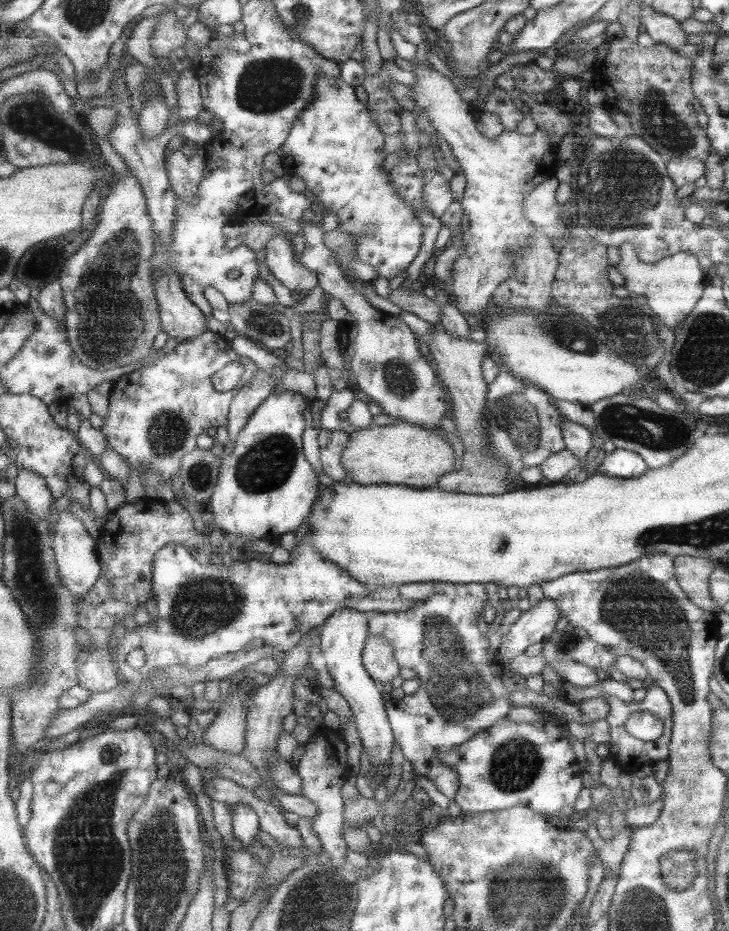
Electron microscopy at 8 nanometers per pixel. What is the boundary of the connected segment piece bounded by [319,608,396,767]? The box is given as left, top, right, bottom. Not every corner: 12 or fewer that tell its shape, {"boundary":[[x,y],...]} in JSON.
{"boundary":[[342,608],[319,647],[348,700],[370,763],[390,764],[396,739],[382,687],[363,660],[368,613]]}

